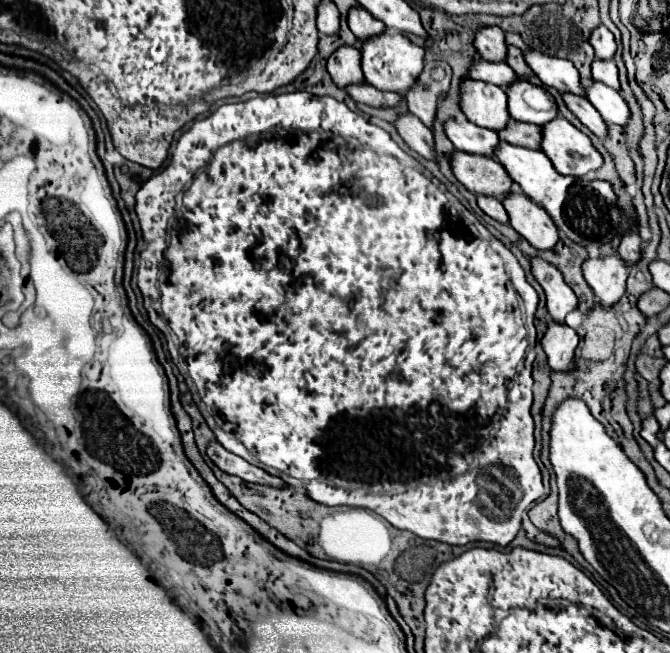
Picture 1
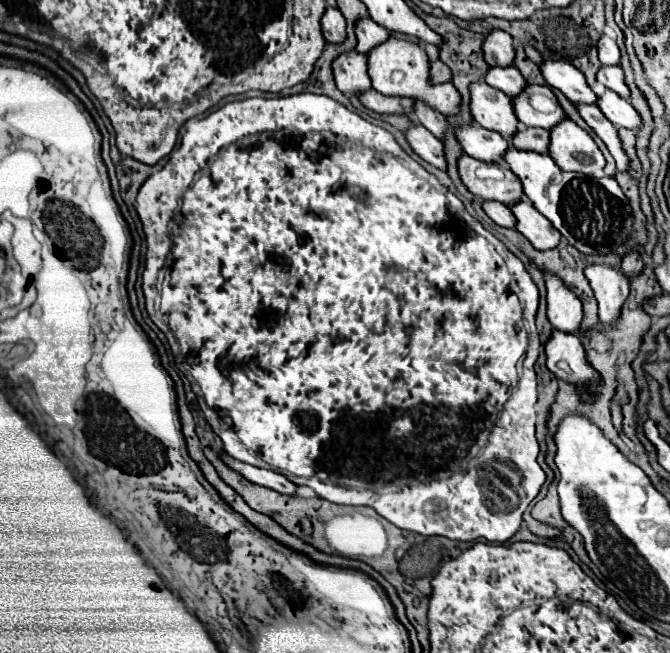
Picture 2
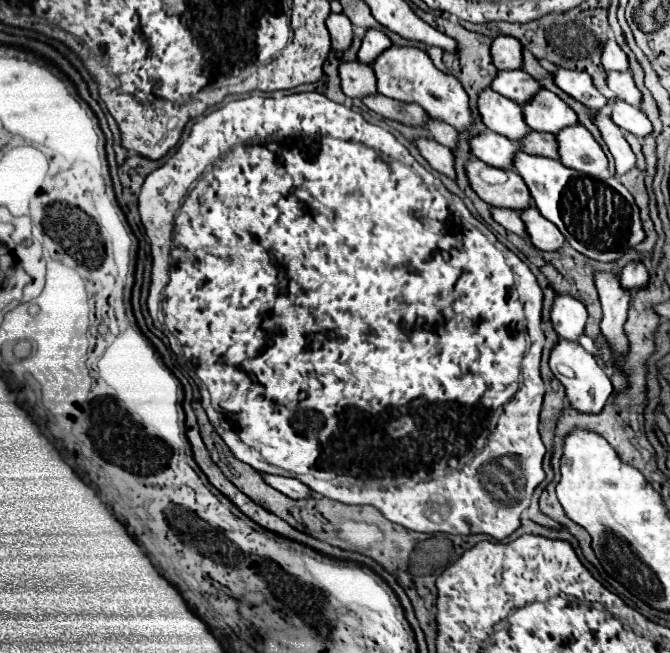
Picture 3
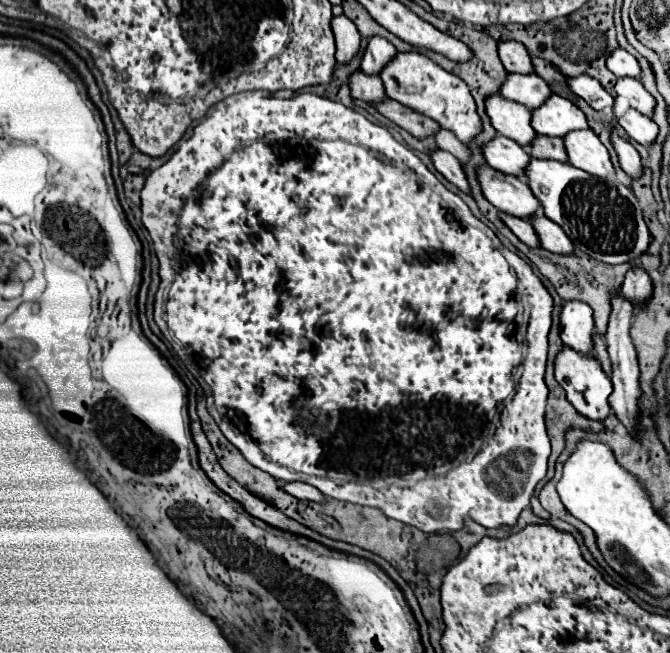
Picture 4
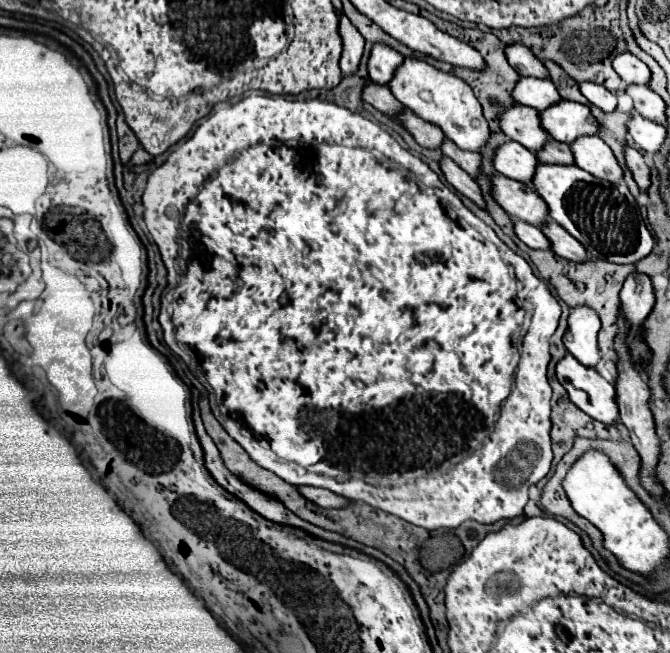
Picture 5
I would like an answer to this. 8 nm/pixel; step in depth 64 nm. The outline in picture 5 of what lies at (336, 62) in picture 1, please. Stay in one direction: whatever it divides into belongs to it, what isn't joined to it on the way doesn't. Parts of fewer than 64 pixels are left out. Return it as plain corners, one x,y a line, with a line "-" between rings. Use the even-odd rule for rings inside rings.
368,82
366,86
364,86
364,90
362,90
362,100
364,102
368,102
368,104
372,104
376,110
380,110
382,114
386,114
386,116
394,116
394,114
398,114
400,112
400,102
396,102
394,100
394,96
392,96
392,92
384,86
384,84
376,84
376,82

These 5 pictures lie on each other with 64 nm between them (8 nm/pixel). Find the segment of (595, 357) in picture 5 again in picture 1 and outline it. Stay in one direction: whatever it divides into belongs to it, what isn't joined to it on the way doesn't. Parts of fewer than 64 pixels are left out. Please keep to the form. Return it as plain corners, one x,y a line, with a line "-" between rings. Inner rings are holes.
534,256
534,258
530,258
530,268
532,268
532,276
538,280
538,284
546,292
548,312
550,312
552,320
564,322
564,316
578,308
576,294
564,282
558,268
554,268
550,262

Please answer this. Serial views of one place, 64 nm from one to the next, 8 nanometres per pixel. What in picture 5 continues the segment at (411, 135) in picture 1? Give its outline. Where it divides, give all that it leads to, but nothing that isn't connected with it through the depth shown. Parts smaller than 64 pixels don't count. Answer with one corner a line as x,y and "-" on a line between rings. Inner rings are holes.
442,156
440,158
440,170
444,174
444,178
464,196
468,196
474,204
478,204
480,208
486,208
484,200
482,200
482,194
480,194
480,188
478,184
472,180
472,176
468,176
460,166
456,166
456,162
448,156

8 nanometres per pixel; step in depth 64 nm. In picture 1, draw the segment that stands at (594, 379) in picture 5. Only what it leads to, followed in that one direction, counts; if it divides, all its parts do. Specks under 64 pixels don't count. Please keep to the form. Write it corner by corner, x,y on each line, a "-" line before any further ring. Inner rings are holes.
548,322
548,330
542,338
542,348
548,356
548,364
552,370
568,370
574,362
574,350
578,346
578,334
566,326

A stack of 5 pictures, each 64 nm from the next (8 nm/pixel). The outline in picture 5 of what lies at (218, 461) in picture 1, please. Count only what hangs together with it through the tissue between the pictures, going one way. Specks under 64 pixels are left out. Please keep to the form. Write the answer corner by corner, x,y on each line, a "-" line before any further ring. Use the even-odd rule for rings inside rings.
298,486
298,492
306,500
312,500
314,504
318,504
322,508
342,508
350,502
346,498
340,498
340,496
332,494
332,492
326,492
324,488
314,488
314,486

